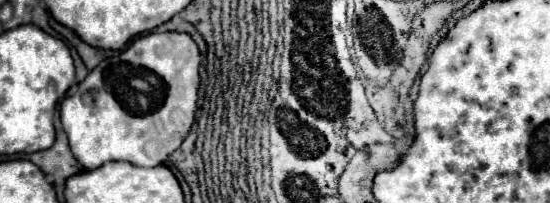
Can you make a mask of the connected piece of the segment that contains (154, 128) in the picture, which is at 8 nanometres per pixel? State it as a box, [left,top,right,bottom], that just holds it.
[61,32,201,170]

